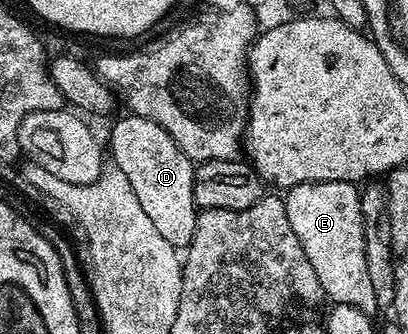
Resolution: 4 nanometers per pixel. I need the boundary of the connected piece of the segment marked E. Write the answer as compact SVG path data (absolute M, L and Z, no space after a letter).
M315 180L312 184L296 184L287 189L283 202L286 206L286 214L290 218L290 226L294 226L294 234L298 234L298 242L302 250L306 250L306 258L310 258L310 266L314 266L314 274L318 274L318 282L322 286L325 297L329 301L332 299L333 305L345 304L369 314L375 313L377 307L374 285L370 283L370 273L366 271L364 219L357 185L346 180Z

